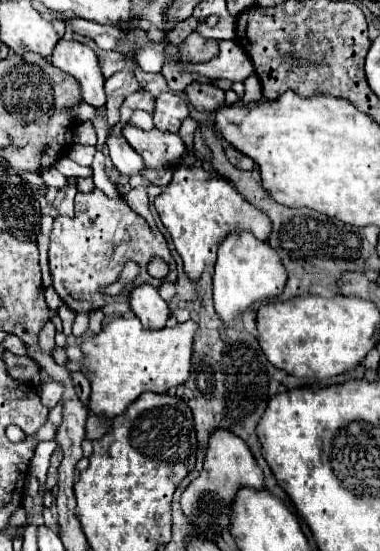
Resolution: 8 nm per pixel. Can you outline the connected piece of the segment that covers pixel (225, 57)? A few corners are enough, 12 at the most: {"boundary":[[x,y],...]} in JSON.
{"boundary":[[233,40],[219,42],[219,56],[183,64],[207,78],[243,82],[253,64]]}

